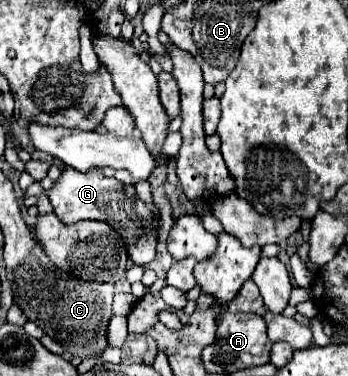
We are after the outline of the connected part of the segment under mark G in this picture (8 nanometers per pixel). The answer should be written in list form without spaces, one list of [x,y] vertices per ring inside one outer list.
[[[67,167],[65,173],[55,181],[53,189],[49,191],[49,201],[55,209],[55,215],[63,223],[77,223],[83,219],[107,221],[107,225],[111,225],[123,237],[129,259],[135,265],[147,267],[155,259],[155,247],[159,239],[159,207],[137,199],[133,185],[125,187],[117,179],[105,177],[99,169],[79,173],[77,169]]]

